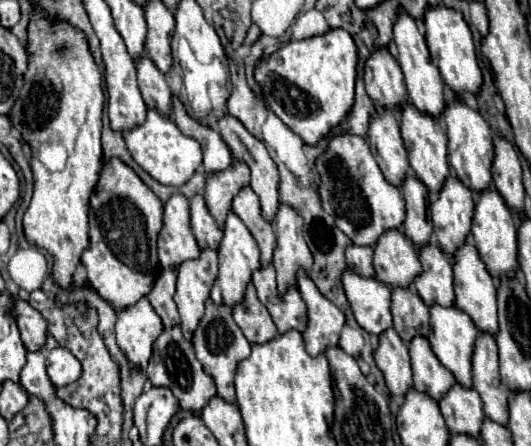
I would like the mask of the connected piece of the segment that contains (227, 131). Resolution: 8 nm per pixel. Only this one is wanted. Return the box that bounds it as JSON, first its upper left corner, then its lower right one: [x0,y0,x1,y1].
[218,116,280,222]

